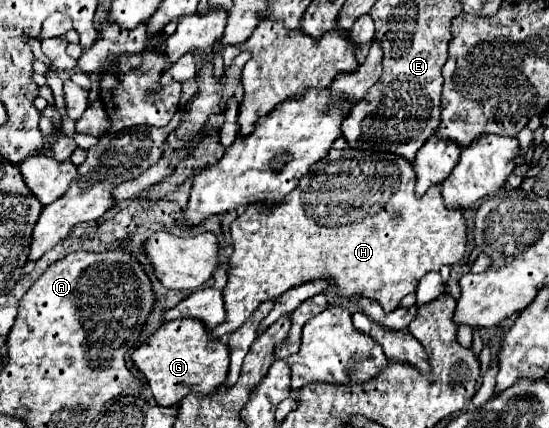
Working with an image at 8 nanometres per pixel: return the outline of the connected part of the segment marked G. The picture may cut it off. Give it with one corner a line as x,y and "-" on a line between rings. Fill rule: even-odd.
175,319
163,323
133,353
133,363
143,371
153,397
159,405
179,405
189,391
211,393
225,383
229,371
229,345
211,337
211,331
199,319

